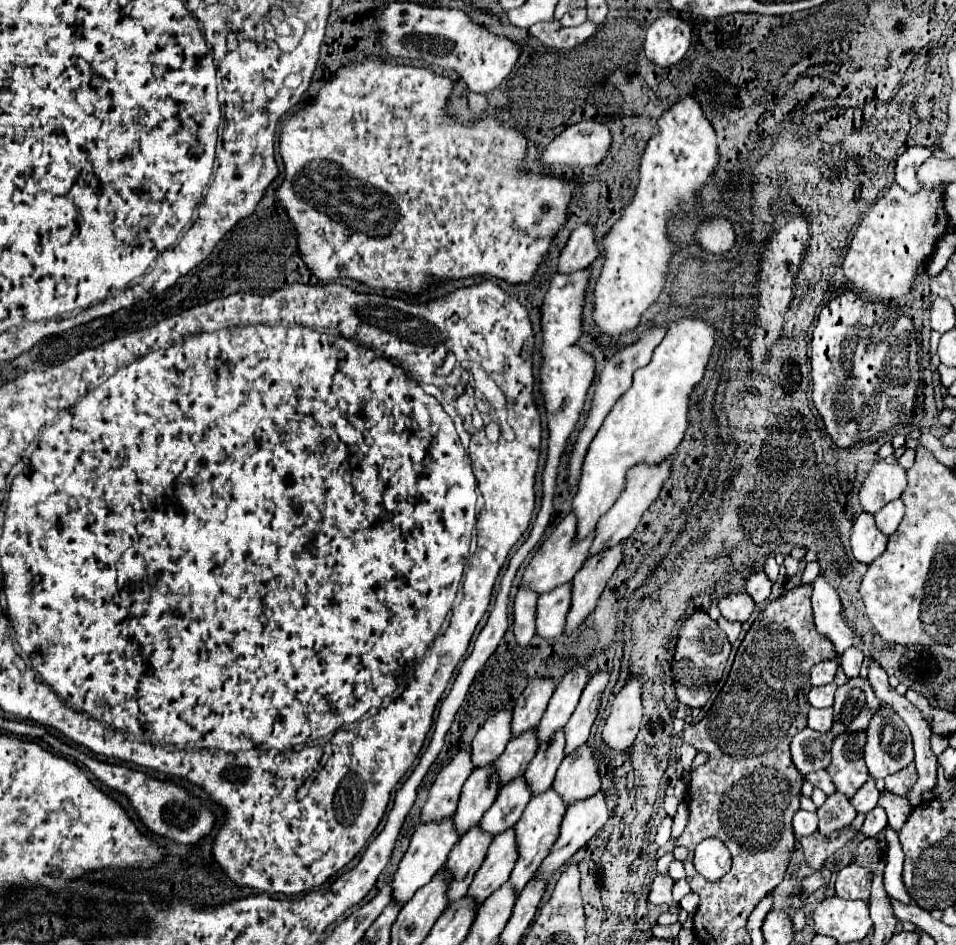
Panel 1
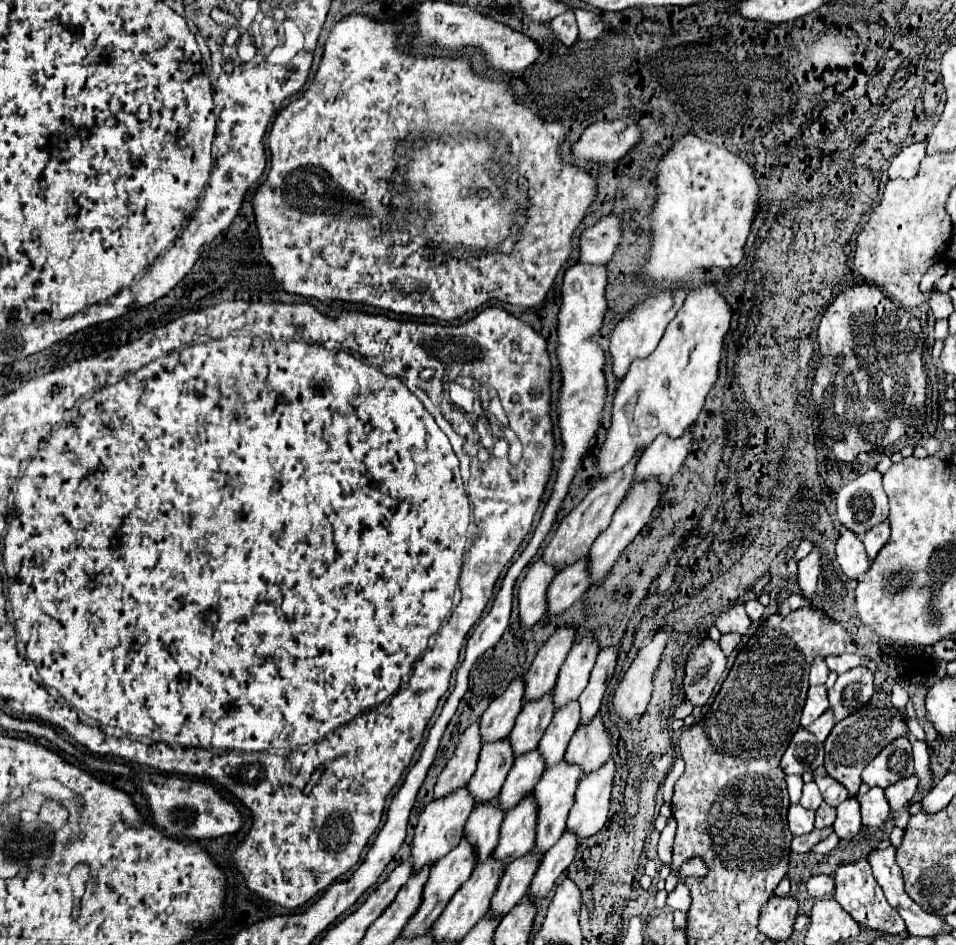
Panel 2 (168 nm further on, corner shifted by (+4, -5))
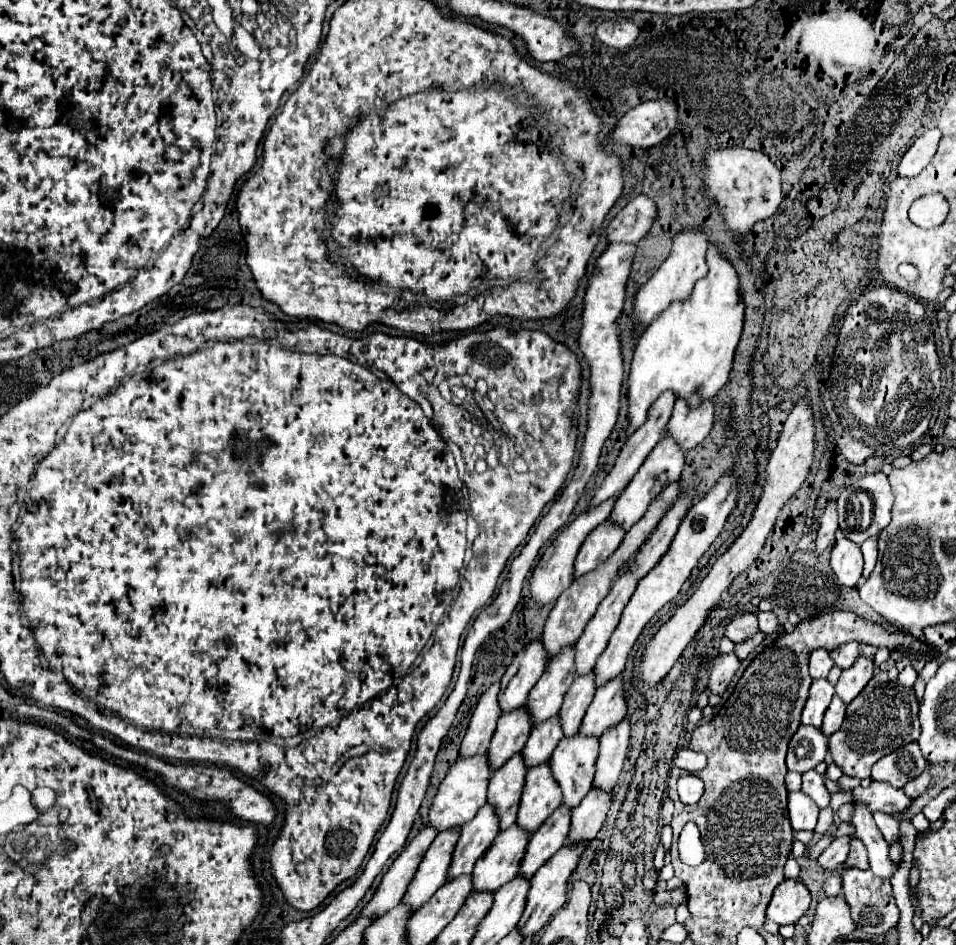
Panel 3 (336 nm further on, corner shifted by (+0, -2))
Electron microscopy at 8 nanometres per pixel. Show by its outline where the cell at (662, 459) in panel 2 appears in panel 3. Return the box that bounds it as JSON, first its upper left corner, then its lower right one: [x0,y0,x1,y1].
[665,400,713,452]

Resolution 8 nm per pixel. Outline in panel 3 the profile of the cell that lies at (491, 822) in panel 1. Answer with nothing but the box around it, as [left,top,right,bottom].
[521,716,563,768]

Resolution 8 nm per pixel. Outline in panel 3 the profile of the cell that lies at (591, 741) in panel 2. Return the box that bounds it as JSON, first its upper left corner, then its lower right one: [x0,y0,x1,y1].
[581,676,627,738]

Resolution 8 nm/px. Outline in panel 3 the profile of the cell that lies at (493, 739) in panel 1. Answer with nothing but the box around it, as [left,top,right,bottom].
[499,640,545,712]

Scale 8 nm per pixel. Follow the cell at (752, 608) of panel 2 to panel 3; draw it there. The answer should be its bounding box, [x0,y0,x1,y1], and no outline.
[757,610,779,634]

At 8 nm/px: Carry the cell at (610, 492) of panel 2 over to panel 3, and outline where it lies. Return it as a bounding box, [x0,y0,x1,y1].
[589,392,675,508]

